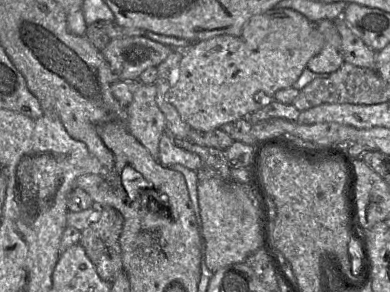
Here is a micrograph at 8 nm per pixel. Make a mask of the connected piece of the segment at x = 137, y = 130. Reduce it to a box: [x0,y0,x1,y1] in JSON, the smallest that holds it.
[126,83,166,160]

